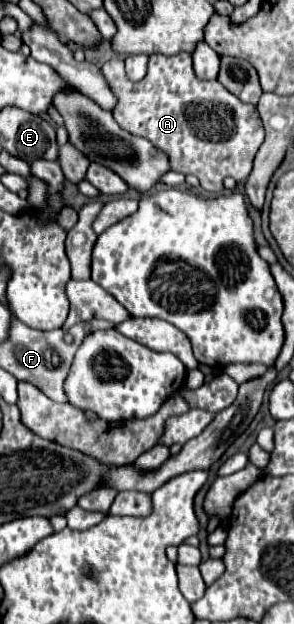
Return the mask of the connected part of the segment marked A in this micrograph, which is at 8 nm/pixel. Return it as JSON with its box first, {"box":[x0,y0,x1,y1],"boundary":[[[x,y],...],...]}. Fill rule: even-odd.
{"box":[105,53,265,193],"boundary":[[[177,53],[171,57],[151,55],[147,73],[137,83],[127,79],[123,65],[113,65],[105,69],[105,77],[119,99],[117,109],[113,111],[115,121],[129,133],[137,137],[145,137],[155,147],[163,149],[169,155],[173,171],[183,175],[195,175],[201,181],[201,187],[209,193],[221,193],[225,177],[233,177],[235,181],[243,181],[249,177],[253,169],[255,153],[261,147],[261,141],[265,141],[265,131],[257,107],[239,101],[217,79],[211,81],[199,79],[191,65],[191,53]]]}

